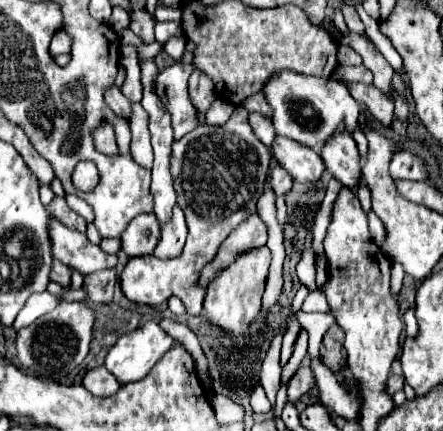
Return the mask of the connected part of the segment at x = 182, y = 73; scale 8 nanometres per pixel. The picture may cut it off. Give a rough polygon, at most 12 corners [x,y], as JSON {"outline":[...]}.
{"outline":[[192,64],[159,73],[155,92],[172,114],[174,138],[192,132],[198,110],[190,104]]}

